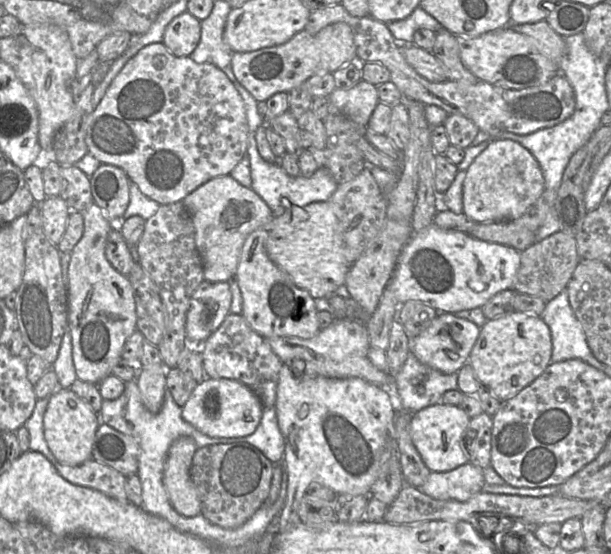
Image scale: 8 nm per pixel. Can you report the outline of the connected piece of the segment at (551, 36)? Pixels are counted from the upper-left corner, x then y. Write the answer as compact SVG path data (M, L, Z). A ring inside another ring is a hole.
M545 20L529 24L509 23L515 32L532 37L540 52L558 64L566 52L564 37L557 34Z

